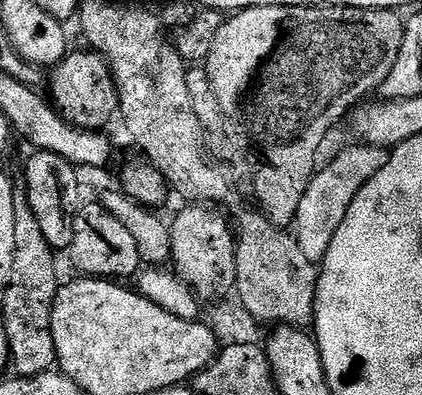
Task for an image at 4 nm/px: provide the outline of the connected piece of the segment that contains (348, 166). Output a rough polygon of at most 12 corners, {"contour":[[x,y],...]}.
{"contour":[[354,143],[299,202],[299,250],[320,265],[351,202],[389,160]]}

